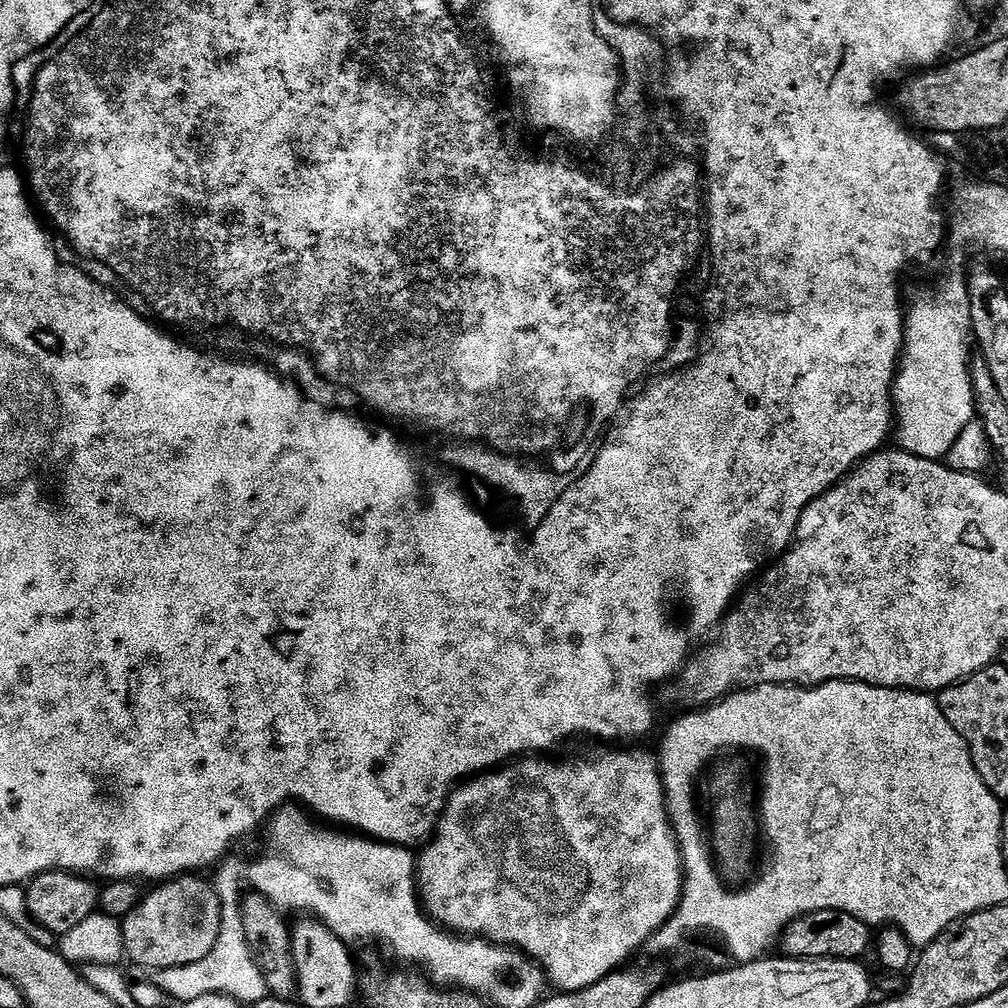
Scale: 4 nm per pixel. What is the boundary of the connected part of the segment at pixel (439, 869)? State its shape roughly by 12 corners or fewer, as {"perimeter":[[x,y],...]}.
{"perimeter":[[640,746],[532,754],[452,789],[423,907],[553,989],[676,912]]}

